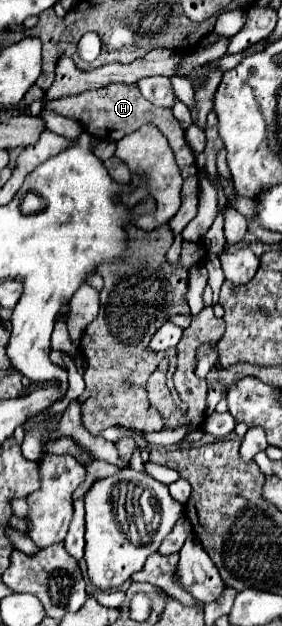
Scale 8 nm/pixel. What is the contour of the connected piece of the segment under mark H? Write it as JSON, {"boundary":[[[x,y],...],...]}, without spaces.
{"boundary":[[[107,85],[103,89],[97,89],[97,91],[87,91],[87,93],[81,93],[81,95],[73,95],[73,97],[67,97],[67,99],[57,99],[57,101],[47,101],[47,111],[53,111],[57,115],[63,115],[63,117],[73,117],[73,119],[79,119],[83,125],[85,125],[85,131],[89,131],[95,139],[99,141],[119,141],[123,139],[125,135],[137,131],[139,127],[147,125],[147,123],[153,123],[159,127],[159,131],[169,139],[169,145],[175,153],[175,159],[177,159],[177,165],[183,173],[183,191],[181,191],[181,197],[183,197],[183,205],[181,209],[177,211],[175,219],[169,221],[171,229],[175,235],[179,235],[183,231],[183,227],[197,215],[197,193],[199,193],[199,173],[197,173],[197,165],[195,165],[195,155],[191,151],[191,147],[187,145],[185,141],[185,131],[183,127],[179,125],[179,121],[175,119],[173,111],[171,109],[159,109],[155,107],[153,103],[149,103],[141,91],[137,89],[137,85]]]}

